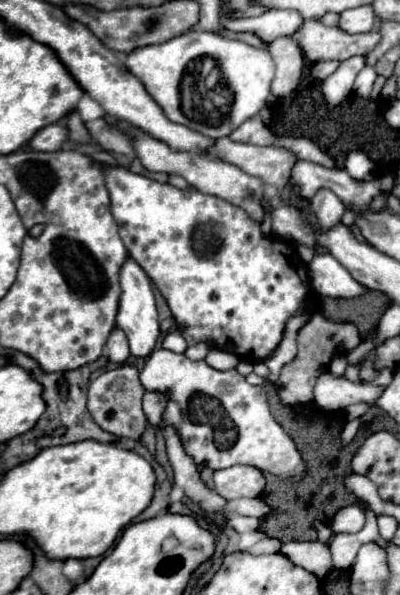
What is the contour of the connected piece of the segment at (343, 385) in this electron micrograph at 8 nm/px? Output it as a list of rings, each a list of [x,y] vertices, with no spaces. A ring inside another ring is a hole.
[[[325,372],[315,384],[315,402],[321,410],[333,412],[343,410],[357,402],[373,402],[383,392],[381,386],[371,386],[367,382],[353,384],[343,376],[333,376]]]

